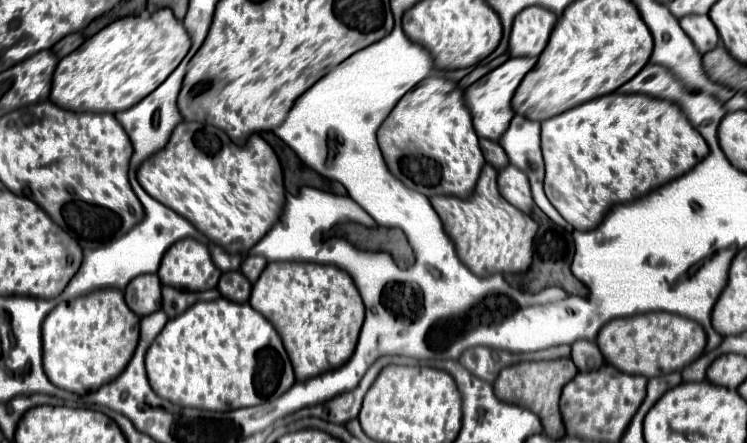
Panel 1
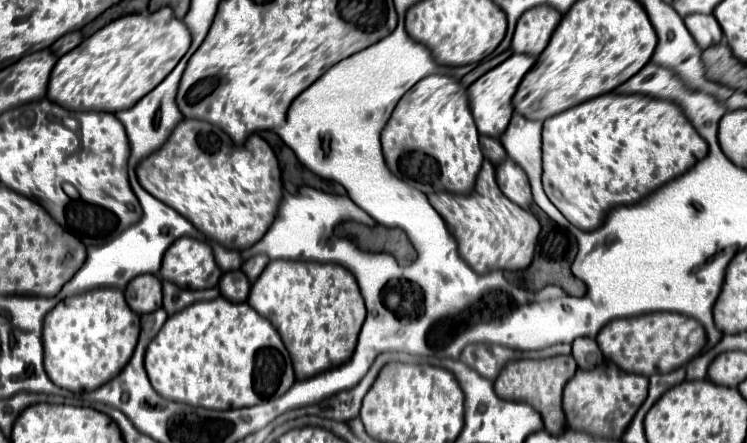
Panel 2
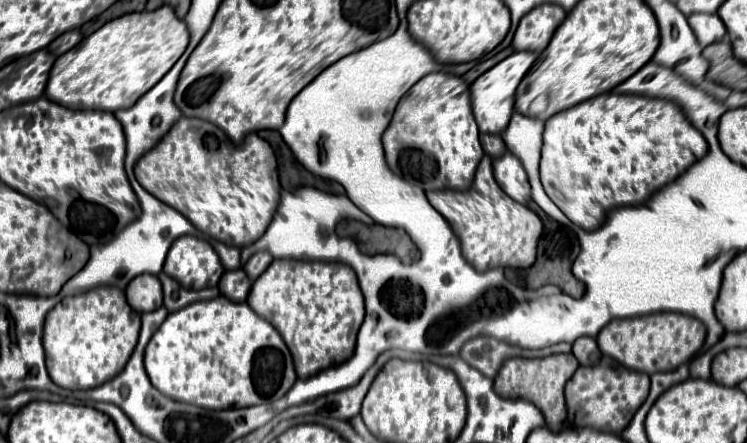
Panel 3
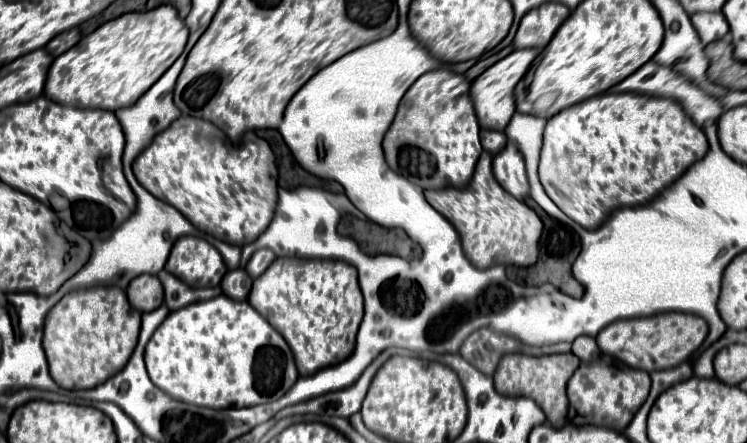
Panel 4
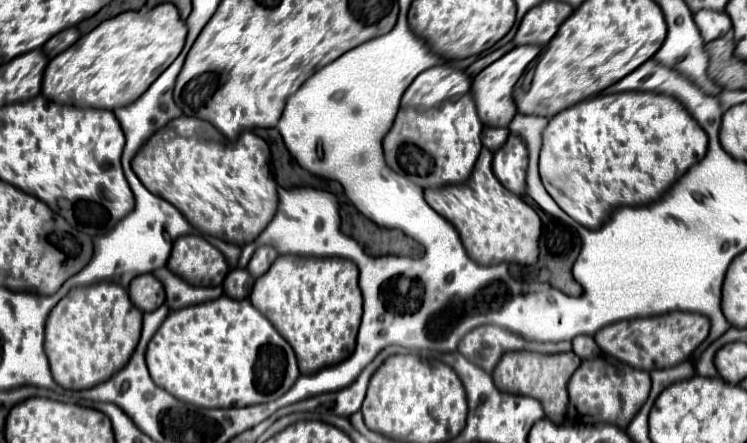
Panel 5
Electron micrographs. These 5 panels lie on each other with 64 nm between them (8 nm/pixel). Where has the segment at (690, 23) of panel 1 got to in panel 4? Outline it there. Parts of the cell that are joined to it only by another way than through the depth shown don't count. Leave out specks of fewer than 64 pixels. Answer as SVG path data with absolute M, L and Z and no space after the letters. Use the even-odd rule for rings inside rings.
M698 12L690 16L702 44L710 44L714 40L720 40L728 32L728 22L722 12Z

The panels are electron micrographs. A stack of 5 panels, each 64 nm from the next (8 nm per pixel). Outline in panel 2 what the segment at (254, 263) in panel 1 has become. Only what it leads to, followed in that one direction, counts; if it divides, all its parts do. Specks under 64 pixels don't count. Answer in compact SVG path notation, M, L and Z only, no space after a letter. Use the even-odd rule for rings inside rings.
M258 254L258 256L252 256L252 258L248 258L244 264L242 264L242 272L248 276L248 280L256 280L260 274L262 274L262 270L266 268L266 264L268 264L270 260L268 260L268 256L266 254Z

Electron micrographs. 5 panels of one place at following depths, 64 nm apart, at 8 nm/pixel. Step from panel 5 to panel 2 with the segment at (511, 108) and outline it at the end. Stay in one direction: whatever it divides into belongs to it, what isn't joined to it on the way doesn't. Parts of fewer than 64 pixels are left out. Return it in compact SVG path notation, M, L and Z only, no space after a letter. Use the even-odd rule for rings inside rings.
M512 54L508 60L504 60L502 64L498 64L496 68L492 68L484 76L480 76L474 84L468 86L470 112L474 116L474 122L476 122L476 128L478 128L480 134L498 138L506 130L506 126L512 118L512 96L516 94L516 88L518 88L520 80L534 66L534 62L536 62L534 56Z

